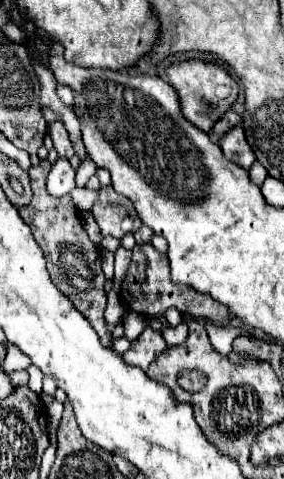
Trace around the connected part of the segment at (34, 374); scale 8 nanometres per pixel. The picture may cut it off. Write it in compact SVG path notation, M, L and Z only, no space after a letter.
M31 364L31 366L27 368L27 372L29 372L29 388L31 388L37 396L41 396L43 390L41 390L41 386L37 386L37 384L41 384L41 370Z

